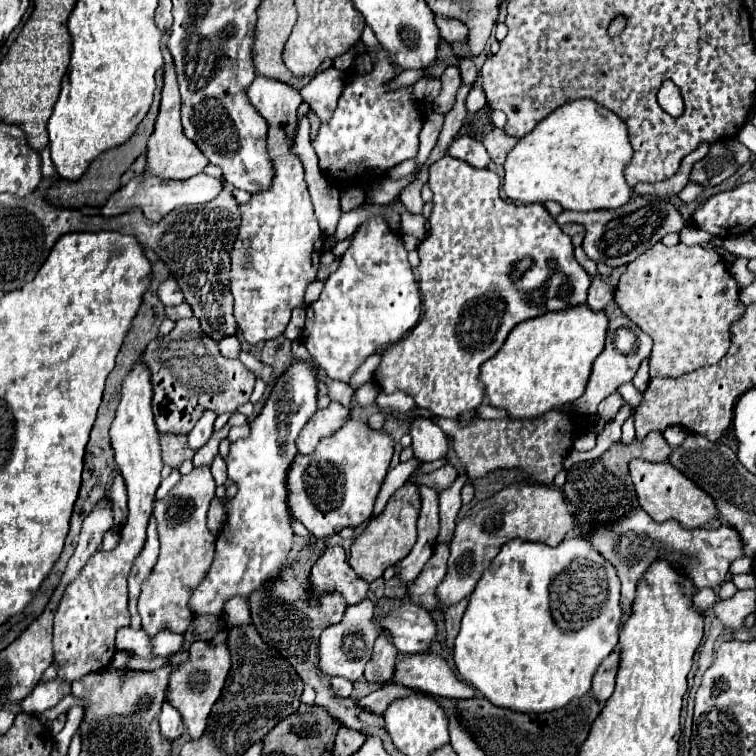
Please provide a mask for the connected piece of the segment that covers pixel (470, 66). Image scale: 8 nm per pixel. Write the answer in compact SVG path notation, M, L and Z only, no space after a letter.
M458 56L460 58L460 64L458 64L458 70L460 70L460 76L462 76L462 82L464 84L474 84L476 78L478 78L478 72L476 72L476 66L470 58L464 58L464 56Z

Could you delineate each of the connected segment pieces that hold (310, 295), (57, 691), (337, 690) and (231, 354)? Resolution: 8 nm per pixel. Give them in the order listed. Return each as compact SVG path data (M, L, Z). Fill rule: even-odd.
M322 281L314 282L313 284L311 284L305 292L304 305L309 306L310 304L318 300L321 294L322 288L323 288Z
M54 678L50 682L42 682L38 684L28 696L24 702L20 702L22 710L32 714L32 716L38 716L42 714L44 710L56 706L64 696L70 694L70 684L64 684L64 680L60 678Z
M332 678L332 694L336 698L348 698L352 692L352 682L342 678Z
M228 336L228 338L222 338L218 342L218 348L220 348L220 354L222 356L228 356L228 358L236 358L240 354L240 342L236 336Z

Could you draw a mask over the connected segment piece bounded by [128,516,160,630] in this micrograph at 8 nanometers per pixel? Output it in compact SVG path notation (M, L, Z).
M152 516L152 518L150 518L150 524L148 524L146 544L144 544L140 556L136 556L136 560L134 560L134 564L132 564L132 570L130 570L130 576L128 576L132 628L136 628L136 630L140 628L140 614L138 614L138 608L136 608L138 594L140 594L140 586L142 586L142 582L148 578L148 574L152 572L152 568L154 568L154 564L156 564L158 548L160 548L160 542L158 542L158 532L156 532L156 518Z

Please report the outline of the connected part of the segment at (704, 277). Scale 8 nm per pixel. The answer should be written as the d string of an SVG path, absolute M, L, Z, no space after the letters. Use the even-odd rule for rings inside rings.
M656 244L628 264L616 286L618 308L654 340L650 378L682 376L716 364L730 348L730 326L744 314L724 258L704 246Z

